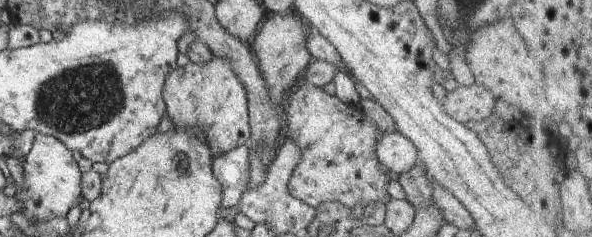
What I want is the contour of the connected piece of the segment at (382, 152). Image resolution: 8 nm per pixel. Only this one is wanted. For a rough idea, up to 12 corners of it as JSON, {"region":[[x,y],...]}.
{"region":[[398,131],[380,135],[376,156],[397,175],[419,162],[416,147]]}

